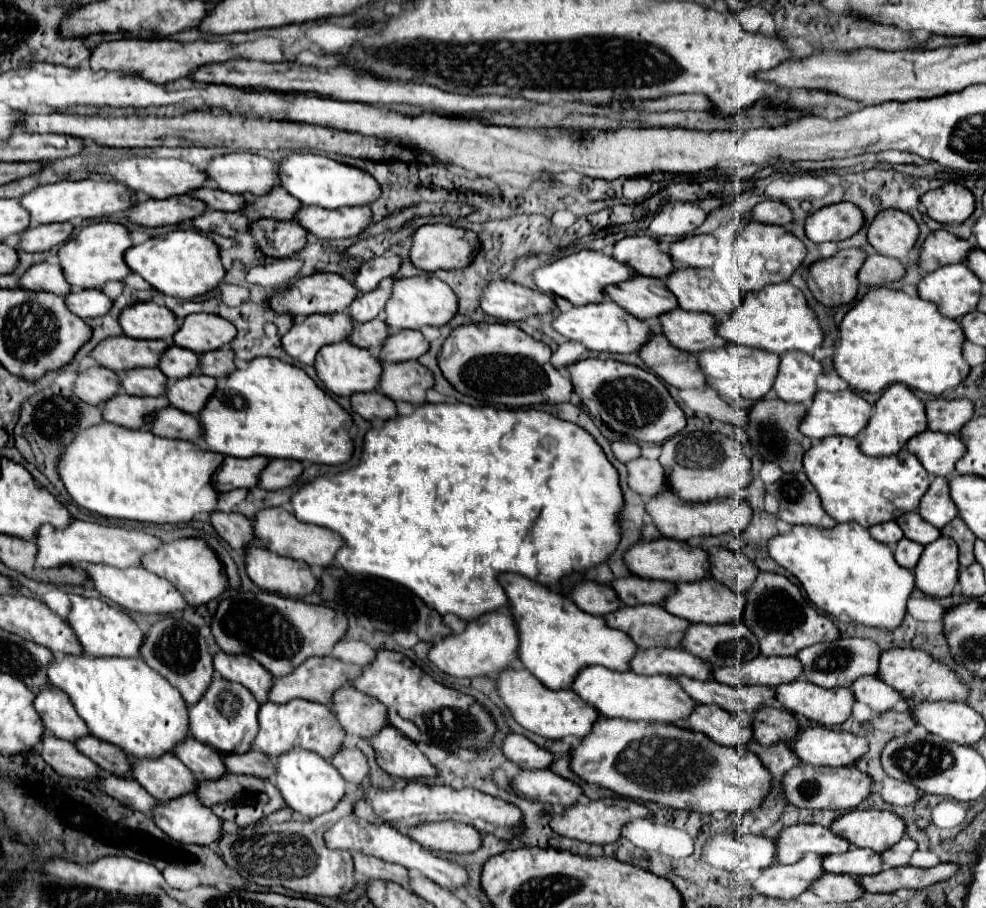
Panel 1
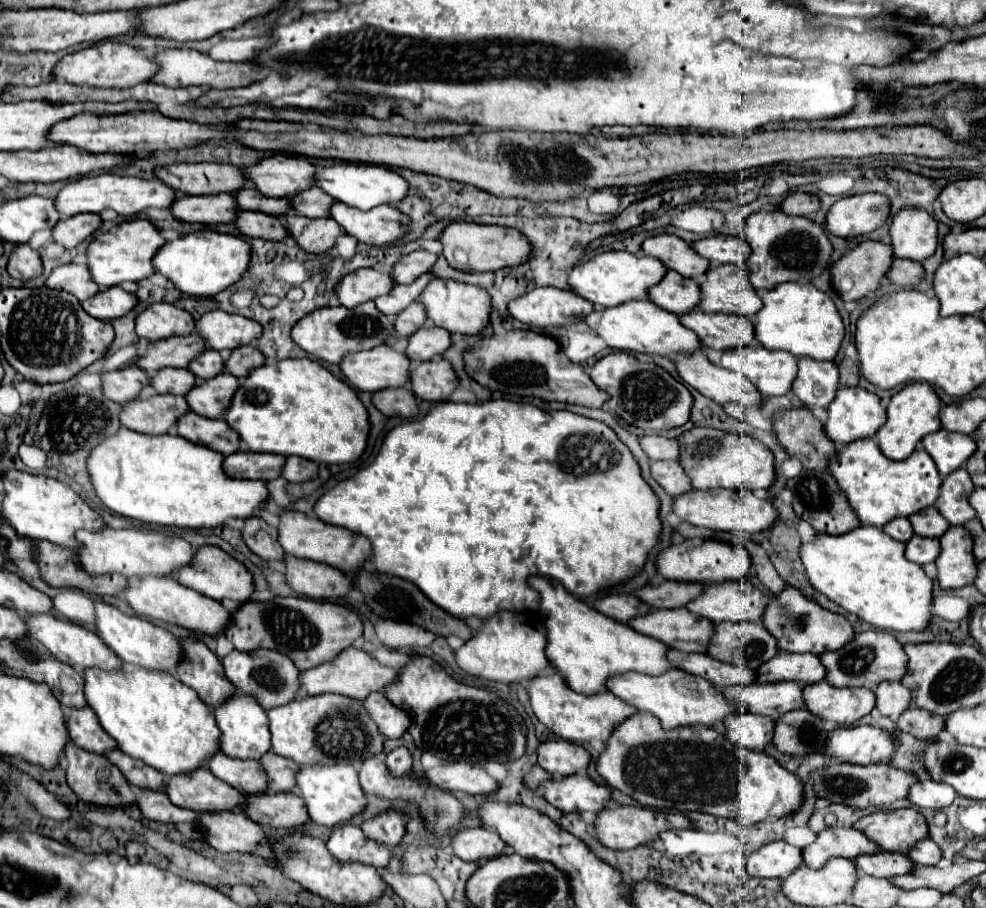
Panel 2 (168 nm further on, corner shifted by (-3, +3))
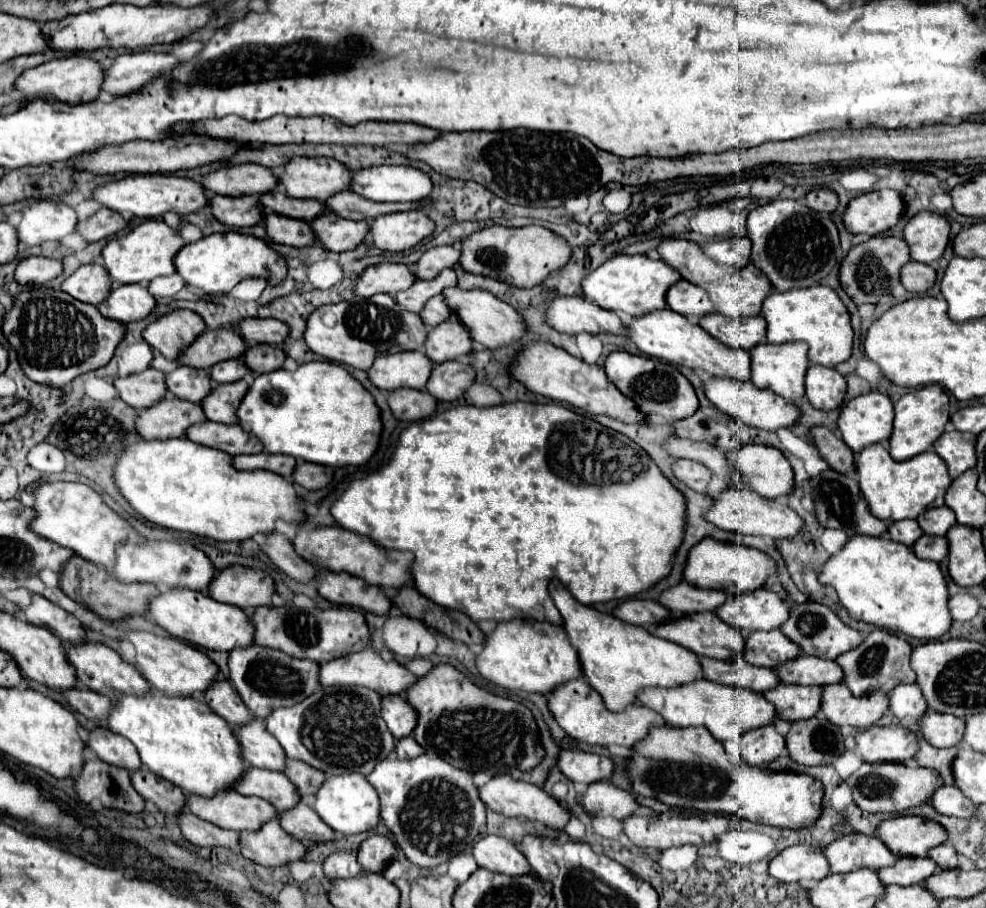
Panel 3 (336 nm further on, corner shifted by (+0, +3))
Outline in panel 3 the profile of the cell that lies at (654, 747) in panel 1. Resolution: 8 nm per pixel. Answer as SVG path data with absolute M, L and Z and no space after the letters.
M670 725L650 727L648 735L636 745L632 745L632 755L628 757L626 771L632 783L632 791L636 795L658 799L670 807L692 807L702 813L734 813L752 823L788 827L788 829L808 827L820 817L820 807L822 807L820 781L802 773L752 767L742 757L740 757L740 763L732 761L732 757L722 747L722 743L714 739L706 727L686 727L686 729L678 729Z

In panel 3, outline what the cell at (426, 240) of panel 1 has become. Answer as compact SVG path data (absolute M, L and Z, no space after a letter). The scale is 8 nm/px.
M492 225L482 231L472 233L462 241L462 257L460 265L468 273L500 279L504 283L516 285L516 287L534 287L542 283L550 273L560 269L570 257L570 247L562 237L548 231L540 225L528 225L528 227L502 227Z

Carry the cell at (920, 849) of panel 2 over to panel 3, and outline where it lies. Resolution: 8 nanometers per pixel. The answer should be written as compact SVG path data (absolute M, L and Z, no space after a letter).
M948 843L932 847L928 851L928 859L936 861L936 865L940 865L940 869L956 869L958 867L958 855L956 855L954 847Z

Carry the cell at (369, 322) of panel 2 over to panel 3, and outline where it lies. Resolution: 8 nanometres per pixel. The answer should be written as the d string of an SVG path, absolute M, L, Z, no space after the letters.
M378 293L368 299L352 297L350 301L318 307L306 321L304 341L316 355L328 361L368 369L378 355L422 349L426 333L428 329L420 321L420 315L400 309L390 295Z

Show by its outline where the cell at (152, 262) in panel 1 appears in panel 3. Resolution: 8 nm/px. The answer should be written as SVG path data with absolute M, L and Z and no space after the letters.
M234 231L214 233L202 237L196 243L184 245L174 257L174 267L188 287L206 295L230 293L236 283L248 277L266 277L266 281L270 283L278 283L286 277L286 263L278 253L274 253L262 239L256 239L252 235L240 235Z

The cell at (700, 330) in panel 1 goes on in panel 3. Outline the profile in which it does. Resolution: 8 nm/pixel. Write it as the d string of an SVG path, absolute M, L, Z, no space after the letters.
M718 313L704 315L698 321L698 325L720 343L744 351L750 351L754 345L758 345L764 339L764 331L766 331L766 321L762 317L748 317L738 321Z

